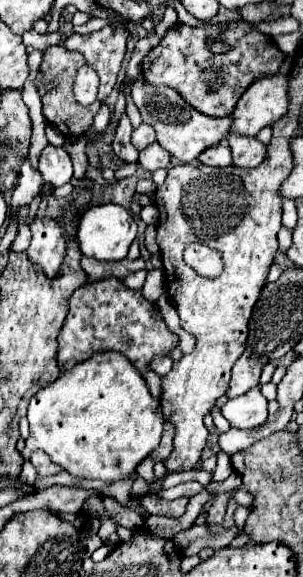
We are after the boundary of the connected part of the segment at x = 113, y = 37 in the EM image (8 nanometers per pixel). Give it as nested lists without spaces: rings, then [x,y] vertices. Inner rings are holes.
[[[126,26],[98,30],[84,36],[70,34],[64,40],[64,48],[82,52],[86,62],[98,72],[100,80],[98,98],[100,100],[104,100],[116,86],[116,78],[118,78],[118,72],[126,54],[126,40],[128,40]]]

